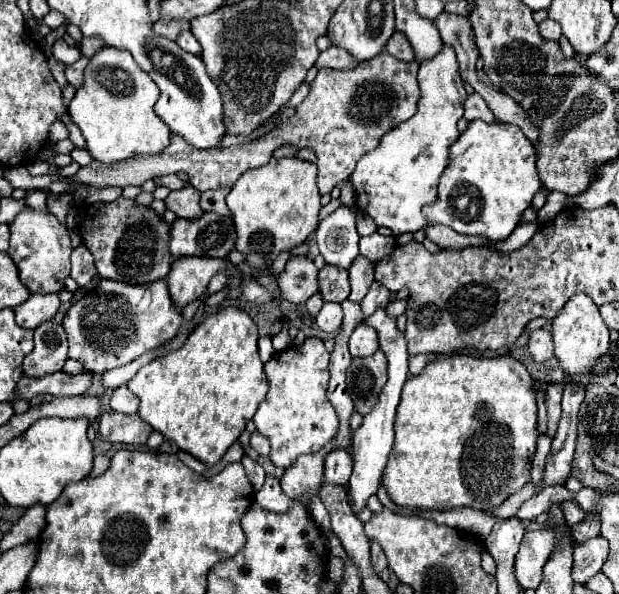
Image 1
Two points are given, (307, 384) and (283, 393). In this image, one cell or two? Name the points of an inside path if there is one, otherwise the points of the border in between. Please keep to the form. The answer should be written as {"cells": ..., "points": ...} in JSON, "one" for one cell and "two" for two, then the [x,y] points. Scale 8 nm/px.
{"cells":"one","points":[[295,391]]}

